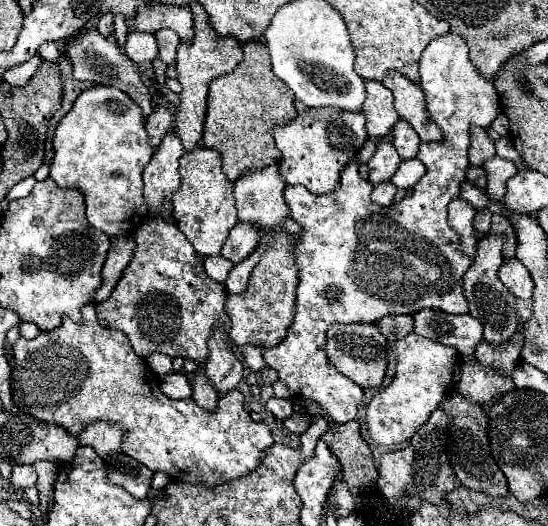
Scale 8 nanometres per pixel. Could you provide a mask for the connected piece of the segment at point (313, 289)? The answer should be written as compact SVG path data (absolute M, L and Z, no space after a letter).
M457 34L439 36L429 42L429 48L421 56L421 90L427 98L429 116L439 124L445 138L443 142L427 142L419 146L417 158L425 164L427 174L415 184L413 192L399 202L383 208L371 202L369 198L369 182L359 176L359 160L353 158L339 174L339 186L329 194L311 194L303 186L287 186L283 196L289 206L291 218L301 226L301 232L293 236L293 254L295 266L299 270L297 298L295 298L295 316L291 326L287 328L287 336L273 348L265 348L263 356L271 368L277 370L279 380L283 380L293 396L301 396L313 400L325 408L325 412L337 422L349 422L357 414L357 406L363 398L363 390L335 372L331 364L327 364L327 356L323 352L325 330L333 322L351 324L351 322L367 322L379 320L389 314L413 314L423 308L443 310L451 314L467 312L467 298L463 292L463 274L473 264L473 260L457 248L457 232L447 224L447 204L459 196L459 184L465 180L465 172L469 166L467 160L467 128L471 124L479 124L489 128L495 116L499 114L499 96L491 82L483 80L475 72L475 66L469 60L469 48L465 40Z

